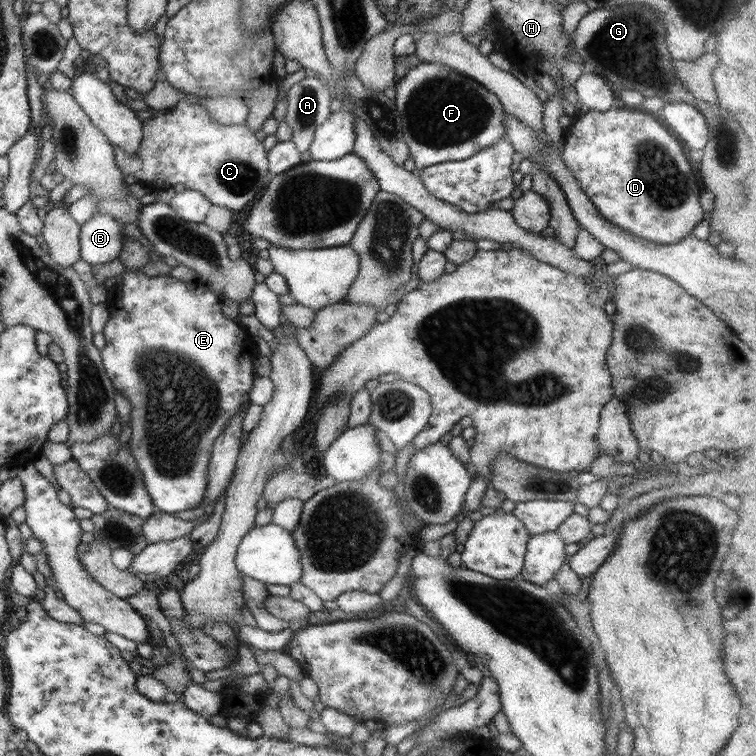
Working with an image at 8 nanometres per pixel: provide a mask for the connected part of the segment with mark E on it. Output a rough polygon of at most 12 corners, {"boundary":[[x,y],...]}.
{"boundary":[[124,234],[99,356],[155,511],[201,506],[257,354]]}

